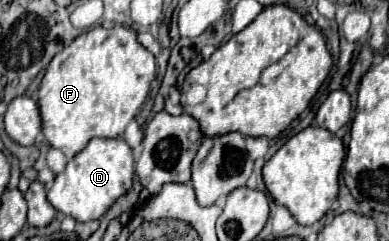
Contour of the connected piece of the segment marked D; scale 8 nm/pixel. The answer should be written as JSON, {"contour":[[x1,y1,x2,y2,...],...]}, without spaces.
{"contour":[[94,138,80,154,76,154,62,174,56,176,48,190,50,204,76,222,102,218,108,208,132,188,134,158,132,148,122,138]]}

